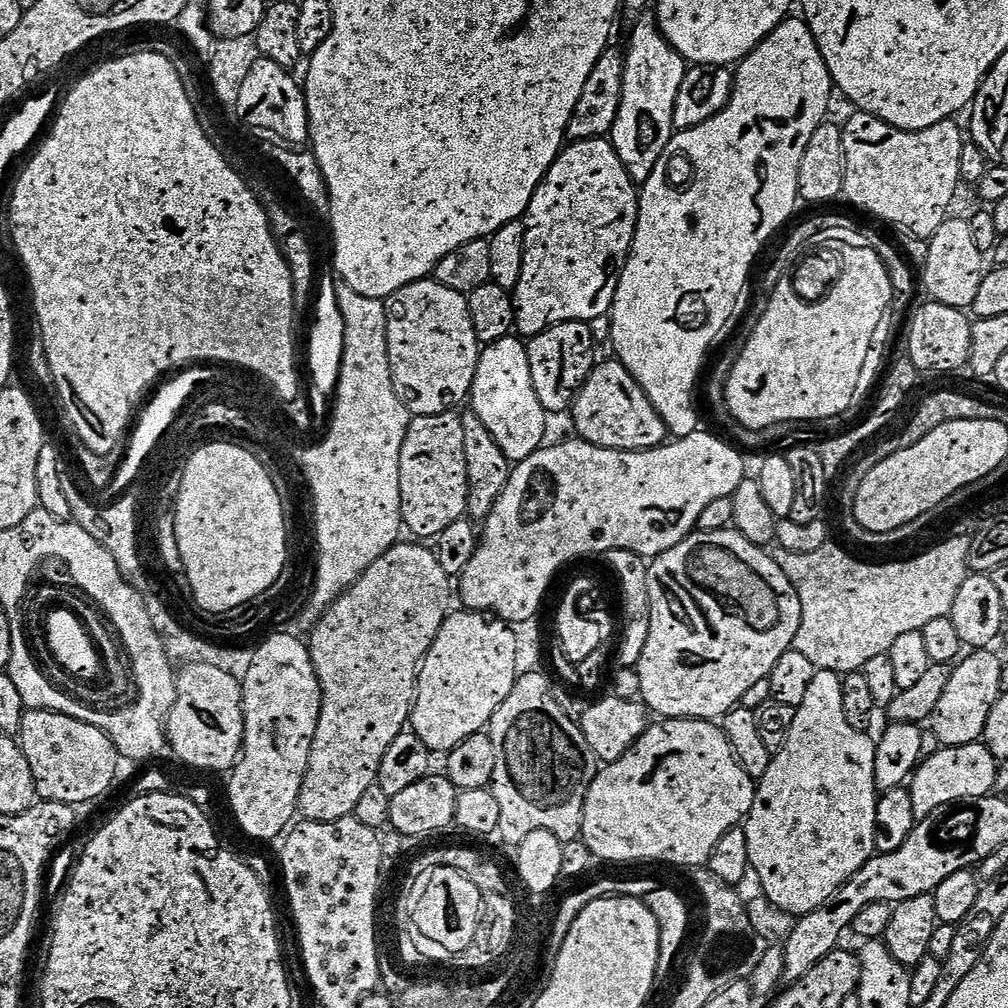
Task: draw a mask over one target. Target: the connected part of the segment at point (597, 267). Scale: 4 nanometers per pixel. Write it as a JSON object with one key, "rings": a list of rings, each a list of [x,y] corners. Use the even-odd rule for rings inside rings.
{"rings":[[[611,139],[569,143],[550,166],[522,217],[526,250],[522,278],[514,290],[515,331],[521,337],[531,338],[542,334],[547,328],[571,320],[593,322],[599,316],[607,317],[612,310],[622,270],[628,265],[639,213],[638,185],[630,178],[626,166],[622,166],[622,158],[618,158]]]}

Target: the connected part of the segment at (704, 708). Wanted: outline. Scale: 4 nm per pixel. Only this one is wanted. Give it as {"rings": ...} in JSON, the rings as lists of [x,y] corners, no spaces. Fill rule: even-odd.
{"rings":[[[718,530],[717,532],[693,531],[678,546],[666,550],[655,557],[648,566],[648,585],[650,586],[650,634],[646,638],[646,646],[642,650],[642,658],[638,671],[642,678],[640,700],[646,705],[649,713],[669,720],[711,720],[719,721],[728,715],[733,708],[743,701],[746,690],[754,686],[754,682],[767,680],[774,670],[778,658],[792,648],[794,638],[802,622],[802,602],[796,593],[796,587],[786,578],[786,574],[778,566],[778,562],[761,545],[750,542],[742,533],[735,530]]]}

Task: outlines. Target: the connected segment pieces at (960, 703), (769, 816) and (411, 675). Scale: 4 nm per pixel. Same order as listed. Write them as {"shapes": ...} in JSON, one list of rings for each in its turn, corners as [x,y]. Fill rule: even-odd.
{"shapes":[[[[972,650],[953,667],[950,683],[930,721],[930,727],[936,731],[941,745],[953,748],[977,743],[983,737],[986,718],[990,718],[990,710],[1002,691],[1000,683],[1004,663],[992,650]]],[[[821,672],[814,674],[814,682],[810,682],[810,691],[806,693],[806,699],[802,701],[802,706],[796,708],[794,727],[790,729],[790,738],[782,750],[772,757],[772,765],[766,770],[764,776],[759,777],[756,785],[756,797],[754,806],[750,810],[748,819],[743,825],[746,834],[746,842],[750,845],[750,862],[752,871],[758,878],[762,878],[762,888],[770,902],[774,902],[780,910],[786,910],[791,916],[801,918],[814,910],[818,910],[824,903],[831,900],[832,896],[848,880],[854,878],[869,859],[877,855],[876,851],[876,801],[878,799],[878,789],[875,778],[875,754],[877,752],[877,741],[871,740],[866,734],[854,730],[846,718],[846,706],[842,704],[842,694],[844,693],[844,682],[841,673]]],[[[397,542],[378,558],[378,562],[371,564],[319,617],[312,632],[312,661],[324,697],[300,791],[298,812],[303,819],[334,822],[353,815],[362,794],[377,783],[382,758],[386,758],[390,742],[409,727],[420,665],[427,658],[442,622],[453,607],[454,580],[442,568],[435,551],[431,547],[423,548],[420,542],[404,543]]]]}

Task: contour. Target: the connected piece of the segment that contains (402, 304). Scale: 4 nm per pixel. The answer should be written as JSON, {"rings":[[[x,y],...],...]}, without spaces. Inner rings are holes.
{"rings":[[[425,278],[415,280],[412,284],[407,284],[405,288],[388,297],[386,307],[388,309],[388,353],[390,354],[392,381],[394,382],[394,390],[398,394],[398,398],[404,403],[405,408],[408,409],[412,416],[429,416],[430,414],[442,414],[443,412],[459,409],[459,404],[463,400],[465,403],[471,397],[474,374],[478,370],[478,362],[482,351],[480,339],[474,330],[474,322],[470,318],[467,295],[458,290],[450,290],[450,286],[442,286],[435,278]]]}

